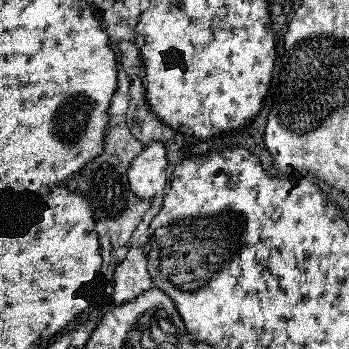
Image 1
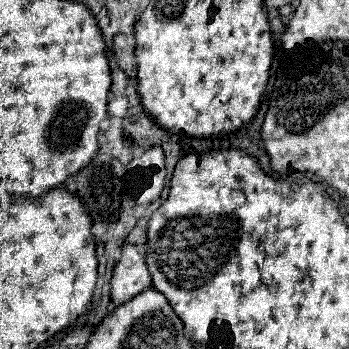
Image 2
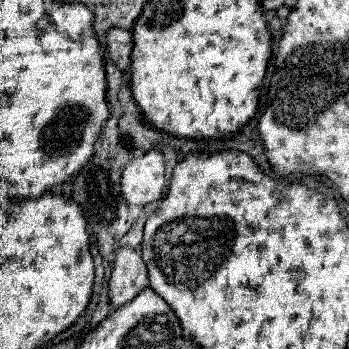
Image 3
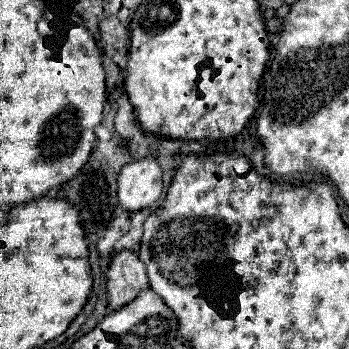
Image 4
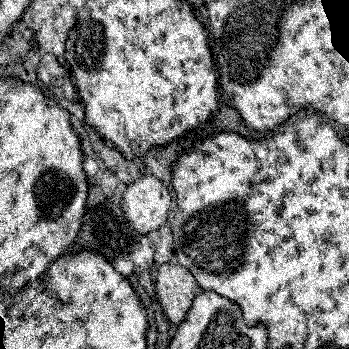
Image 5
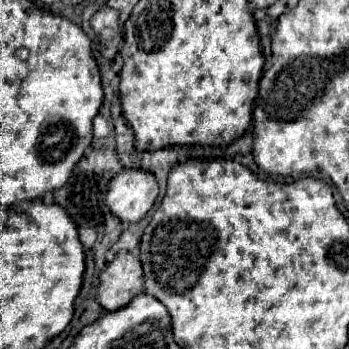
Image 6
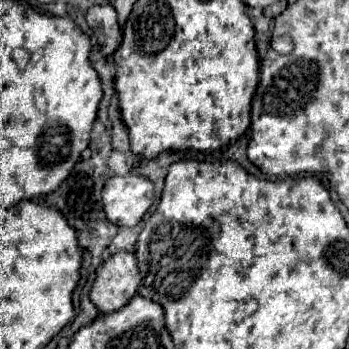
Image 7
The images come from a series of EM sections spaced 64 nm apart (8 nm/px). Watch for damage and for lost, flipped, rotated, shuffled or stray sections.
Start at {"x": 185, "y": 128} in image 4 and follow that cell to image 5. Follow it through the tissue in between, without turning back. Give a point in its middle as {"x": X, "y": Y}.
{"x": 141, "y": 60}

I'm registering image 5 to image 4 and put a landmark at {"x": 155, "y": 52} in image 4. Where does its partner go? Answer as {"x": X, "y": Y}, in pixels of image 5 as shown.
{"x": 103, "y": 73}

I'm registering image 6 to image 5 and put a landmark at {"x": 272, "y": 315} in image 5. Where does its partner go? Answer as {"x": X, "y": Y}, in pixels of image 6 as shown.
{"x": 200, "y": 343}

